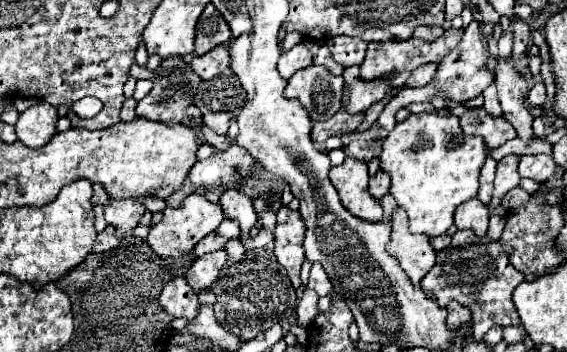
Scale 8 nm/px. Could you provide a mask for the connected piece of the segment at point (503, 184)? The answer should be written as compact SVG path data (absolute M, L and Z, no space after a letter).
M506 156L498 162L498 168L496 168L496 180L494 180L494 196L492 196L492 202L490 202L490 210L498 208L504 194L512 188L518 186L520 182L520 174L518 174L518 162L520 158L518 156Z

